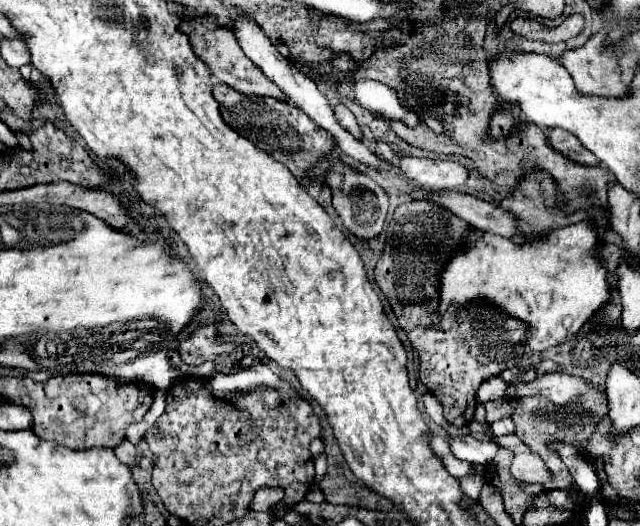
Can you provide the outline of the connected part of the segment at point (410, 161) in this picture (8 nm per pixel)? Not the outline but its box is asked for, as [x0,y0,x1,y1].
[375,142,469,190]

